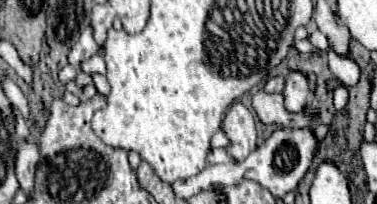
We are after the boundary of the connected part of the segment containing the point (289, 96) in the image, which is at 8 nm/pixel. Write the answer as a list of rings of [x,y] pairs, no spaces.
[[[292,70],[286,76],[286,88],[284,88],[284,104],[288,112],[300,112],[306,106],[308,98],[308,80],[302,72]]]

